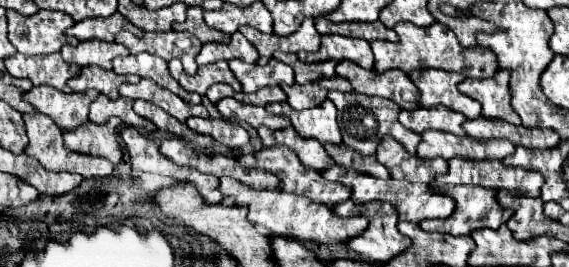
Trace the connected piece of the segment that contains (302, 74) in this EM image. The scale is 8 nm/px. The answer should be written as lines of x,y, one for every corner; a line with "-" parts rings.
278,51
274,53
274,59
290,65
294,69
294,77
296,77
296,83
312,83
312,81
318,81
318,79
326,79
326,77
334,77
334,67
336,67
336,61
320,61
320,63
304,63
300,61
294,53
284,53
284,51

